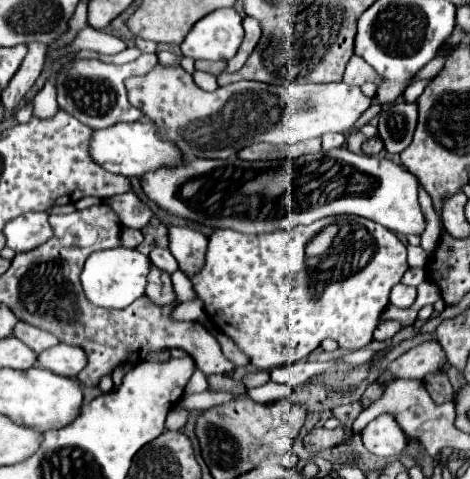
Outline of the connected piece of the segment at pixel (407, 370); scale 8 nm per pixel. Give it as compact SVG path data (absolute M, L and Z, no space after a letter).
M423 341L421 345L409 349L405 355L389 363L387 377L403 377L403 379L423 379L437 369L443 369L447 363L447 355L439 341Z

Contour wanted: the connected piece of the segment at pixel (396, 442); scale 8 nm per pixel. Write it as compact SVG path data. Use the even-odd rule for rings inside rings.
M383 413L377 419L373 419L361 431L361 437L363 437L365 449L377 457L383 457L383 459L397 457L407 445L403 429L395 421L395 417L389 413Z

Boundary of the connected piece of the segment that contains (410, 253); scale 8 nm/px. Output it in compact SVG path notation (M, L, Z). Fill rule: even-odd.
M407 245L407 263L409 267L424 267L428 260L428 255L421 246Z

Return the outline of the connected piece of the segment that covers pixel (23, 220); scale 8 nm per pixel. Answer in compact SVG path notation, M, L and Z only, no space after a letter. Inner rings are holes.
M23 213L7 221L1 233L7 239L5 245L11 247L15 253L35 249L53 235L51 225L47 221L47 213Z

